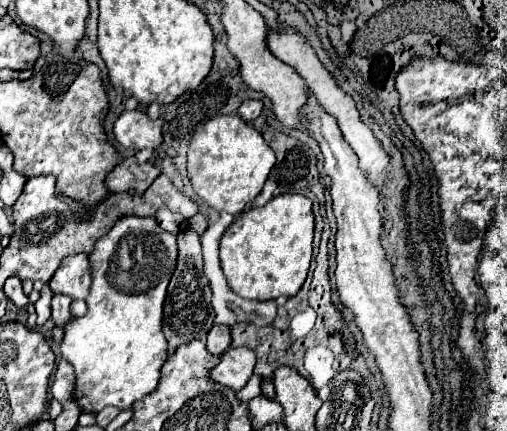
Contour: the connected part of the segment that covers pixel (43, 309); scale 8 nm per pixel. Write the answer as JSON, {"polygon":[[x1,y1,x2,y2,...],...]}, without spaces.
{"polygon":[[45,284,43,290,41,290,41,298,35,304,35,310,37,310,37,326,43,326,51,318,51,296,53,296,53,292]]}

